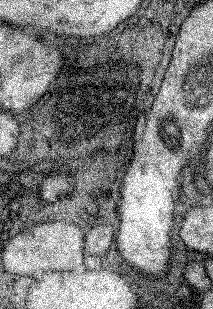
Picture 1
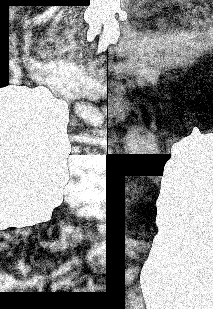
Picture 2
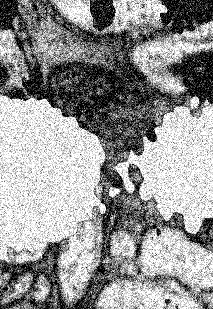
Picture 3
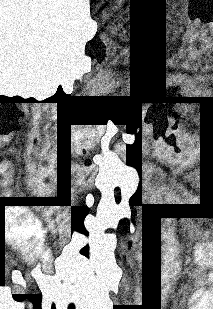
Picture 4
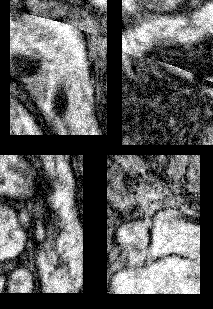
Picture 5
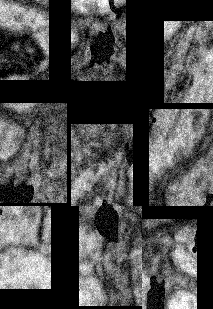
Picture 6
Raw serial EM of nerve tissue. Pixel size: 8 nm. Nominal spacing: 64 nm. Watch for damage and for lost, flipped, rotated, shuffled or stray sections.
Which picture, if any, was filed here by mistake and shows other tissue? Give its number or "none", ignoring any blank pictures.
2

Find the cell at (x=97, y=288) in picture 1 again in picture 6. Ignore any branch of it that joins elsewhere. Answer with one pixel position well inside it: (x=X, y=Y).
(x=16, y=280)

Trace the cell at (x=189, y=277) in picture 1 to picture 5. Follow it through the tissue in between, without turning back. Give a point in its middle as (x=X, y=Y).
(x=21, y=283)

